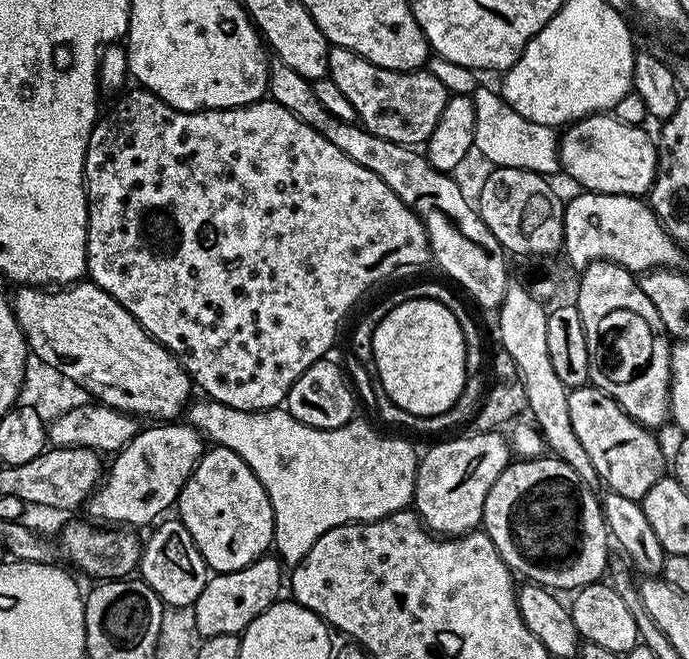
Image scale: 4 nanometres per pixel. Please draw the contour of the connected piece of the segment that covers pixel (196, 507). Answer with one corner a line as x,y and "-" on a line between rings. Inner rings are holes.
212,446
205,451
182,486
179,508
178,519
190,530
190,538
194,538
213,573
242,570
273,547
276,527
270,498
262,482
234,450

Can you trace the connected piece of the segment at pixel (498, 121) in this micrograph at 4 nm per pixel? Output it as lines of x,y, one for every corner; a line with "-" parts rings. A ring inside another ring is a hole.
480,86
471,94
474,102
474,146
486,154
486,158
497,168
521,168
537,172
539,176
552,178
555,172
561,171
560,167
560,141
555,128
547,128
538,122
530,122
522,118
509,104
504,101
499,91
491,92
485,86

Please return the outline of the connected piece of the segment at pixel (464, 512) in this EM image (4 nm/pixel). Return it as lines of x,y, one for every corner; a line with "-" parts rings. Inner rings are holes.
499,431
472,432
457,440
444,440
419,457
414,511
429,532
441,537
463,536
481,527
490,486
510,463
510,445

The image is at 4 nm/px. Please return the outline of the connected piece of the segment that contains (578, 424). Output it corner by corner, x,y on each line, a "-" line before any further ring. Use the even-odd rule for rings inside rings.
573,388
568,393
568,401
574,434
578,434
578,442
582,442
586,454
590,454
597,477
608,483
607,491
643,501
646,490
650,490
650,486
654,486
654,482
658,482
666,472
666,452
664,456
659,442
652,437
655,435
643,424
627,416
614,398
597,388

